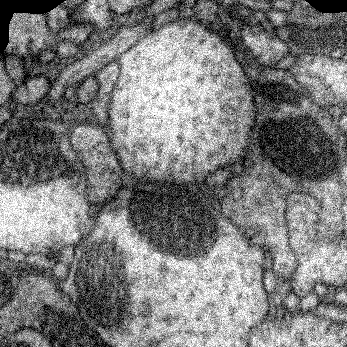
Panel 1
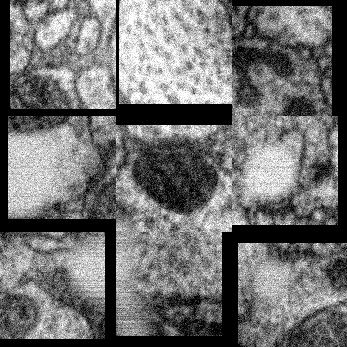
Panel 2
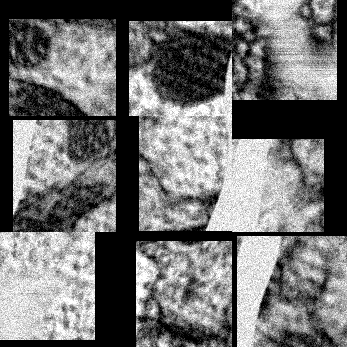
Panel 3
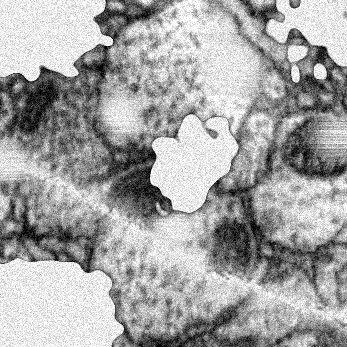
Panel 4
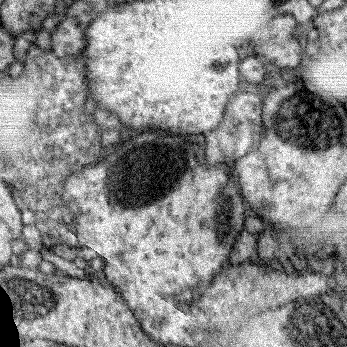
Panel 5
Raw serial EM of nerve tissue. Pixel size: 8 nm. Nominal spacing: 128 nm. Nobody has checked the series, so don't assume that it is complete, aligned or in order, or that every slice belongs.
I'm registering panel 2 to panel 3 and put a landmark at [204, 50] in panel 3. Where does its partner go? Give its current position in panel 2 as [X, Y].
[168, 156]

